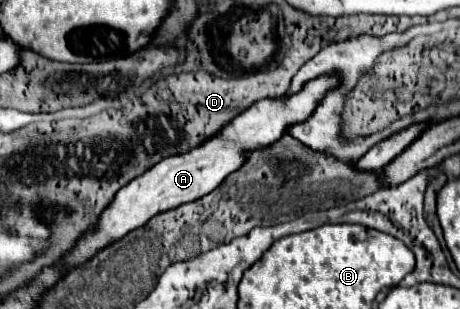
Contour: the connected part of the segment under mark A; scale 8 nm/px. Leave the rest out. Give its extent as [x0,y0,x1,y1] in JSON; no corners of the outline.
[65,76,337,264]

